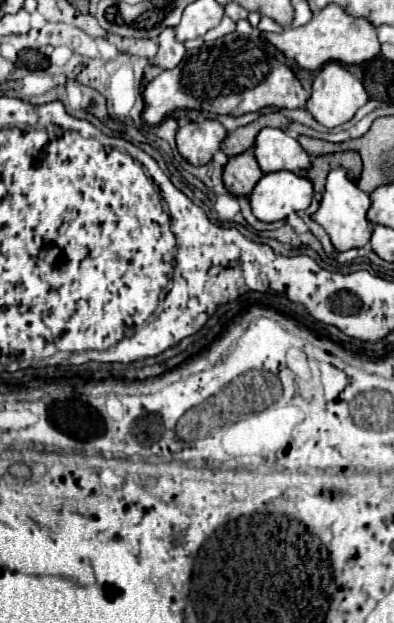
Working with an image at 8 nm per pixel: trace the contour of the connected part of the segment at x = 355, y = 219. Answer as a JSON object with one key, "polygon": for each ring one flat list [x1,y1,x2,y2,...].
{"polygon":[[343,167,333,169,327,175,327,185,323,191,323,199,319,209,311,215,313,221,317,221,327,235,331,237,331,243,337,251,349,251,355,247,365,247,373,233,373,223,367,221,367,209,371,207,371,199,367,193,363,193,353,181,347,179,347,171]]}

